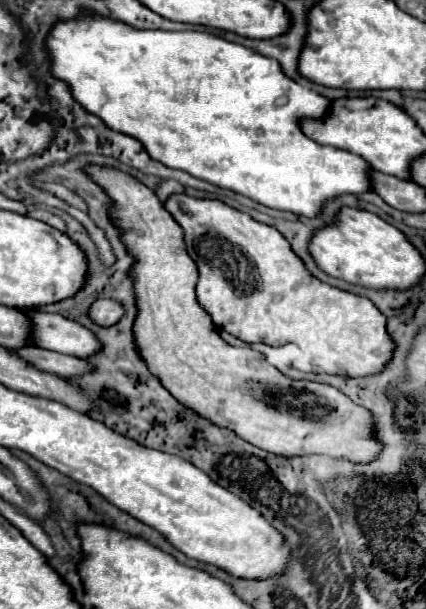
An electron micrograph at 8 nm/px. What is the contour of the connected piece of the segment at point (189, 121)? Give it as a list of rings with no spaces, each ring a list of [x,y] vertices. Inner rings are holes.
[[[87,16],[87,18],[79,18],[79,20],[69,20],[69,22],[57,22],[47,38],[47,48],[51,52],[51,60],[53,60],[53,66],[51,66],[51,72],[65,80],[75,96],[75,100],[85,108],[85,110],[91,110],[95,116],[99,116],[109,128],[117,130],[117,132],[123,132],[123,134],[131,134],[133,138],[141,140],[141,144],[147,148],[147,154],[153,158],[153,160],[159,160],[161,164],[167,164],[169,168],[177,168],[177,170],[183,170],[183,172],[189,172],[191,176],[195,178],[203,178],[207,180],[209,184],[215,184],[219,188],[227,188],[227,190],[233,190],[237,194],[243,194],[267,208],[275,208],[275,210],[285,210],[285,212],[293,212],[297,216],[305,216],[305,218],[315,218],[319,216],[319,212],[323,212],[325,204],[343,196],[343,194],[353,194],[353,196],[359,196],[359,194],[365,194],[365,192],[373,192],[371,188],[371,178],[369,178],[369,172],[371,172],[371,166],[347,152],[347,150],[337,150],[337,148],[331,148],[331,146],[321,146],[317,144],[315,140],[311,140],[309,136],[303,134],[301,130],[301,122],[303,120],[321,120],[329,114],[331,110],[331,100],[297,84],[295,80],[283,76],[283,70],[279,68],[279,62],[273,60],[273,58],[265,58],[265,56],[259,56],[257,52],[251,52],[249,48],[245,46],[239,46],[239,44],[233,44],[233,42],[227,42],[219,36],[213,36],[213,34],[207,34],[207,32],[163,32],[163,30],[137,30],[137,28],[131,28],[123,22],[115,22],[111,18],[99,18],[99,16]]]

